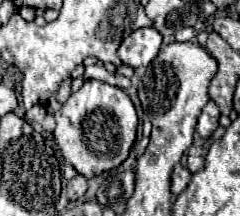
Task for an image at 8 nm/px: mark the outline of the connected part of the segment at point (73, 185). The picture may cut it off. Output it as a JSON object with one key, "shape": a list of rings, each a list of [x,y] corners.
{"shape":[[[78,174],[76,177],[68,181],[66,189],[69,200],[77,200],[87,191],[88,181],[83,175]]]}

